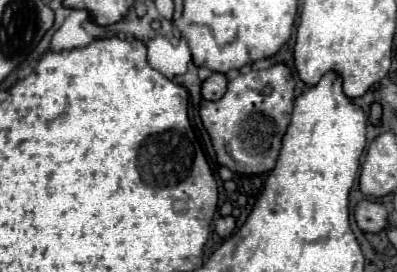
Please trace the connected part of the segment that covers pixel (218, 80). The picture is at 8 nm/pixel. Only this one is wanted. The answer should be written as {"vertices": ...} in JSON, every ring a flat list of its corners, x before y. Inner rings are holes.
{"vertices":[[212,73,204,83,202,83,202,97,208,101,218,101,226,93,228,79,224,73]]}

